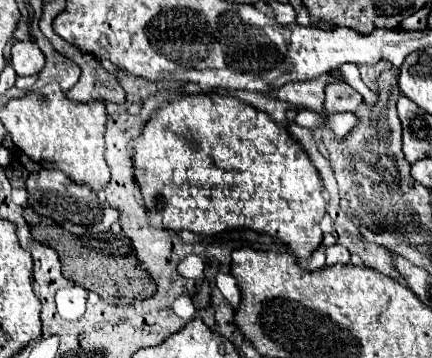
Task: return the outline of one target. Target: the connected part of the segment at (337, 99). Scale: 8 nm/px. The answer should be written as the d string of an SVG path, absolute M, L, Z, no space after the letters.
M342 81L330 83L326 87L324 109L328 109L330 113L336 113L336 111L354 111L360 103L362 103L362 95L358 95L352 87L348 87Z

